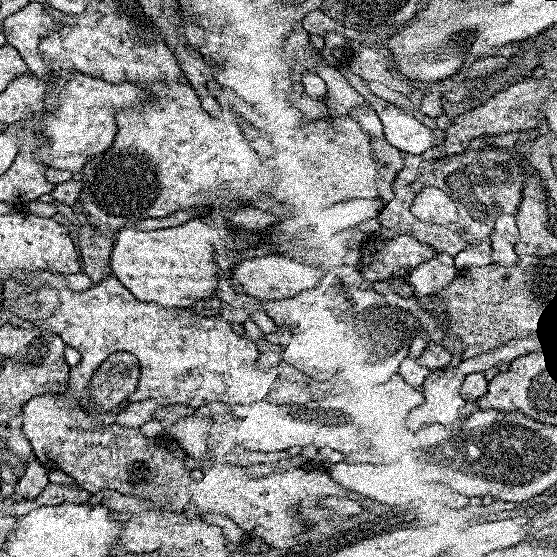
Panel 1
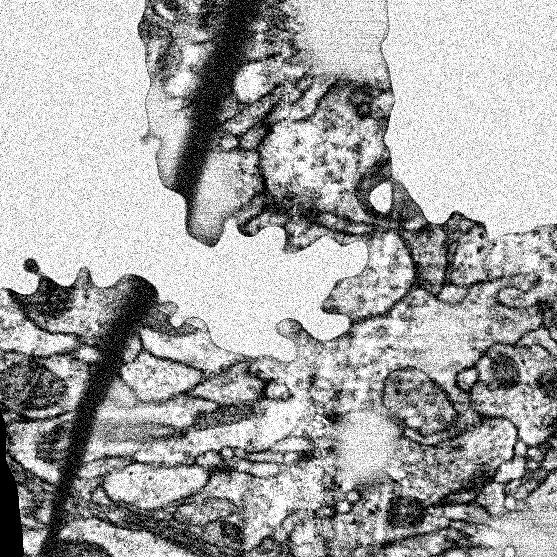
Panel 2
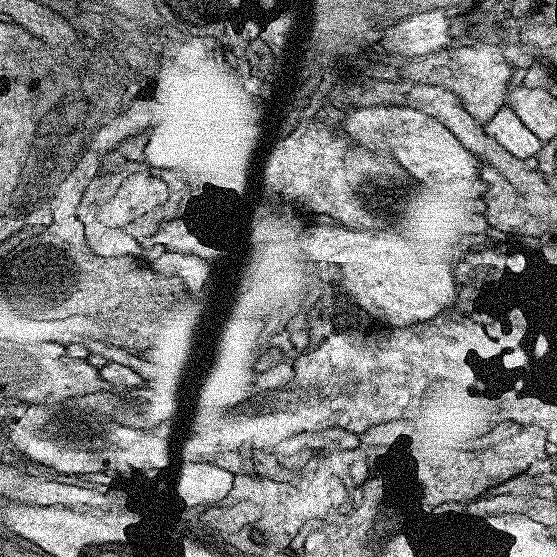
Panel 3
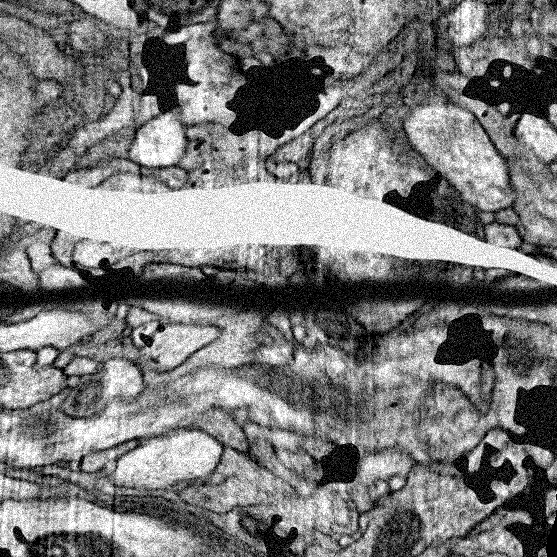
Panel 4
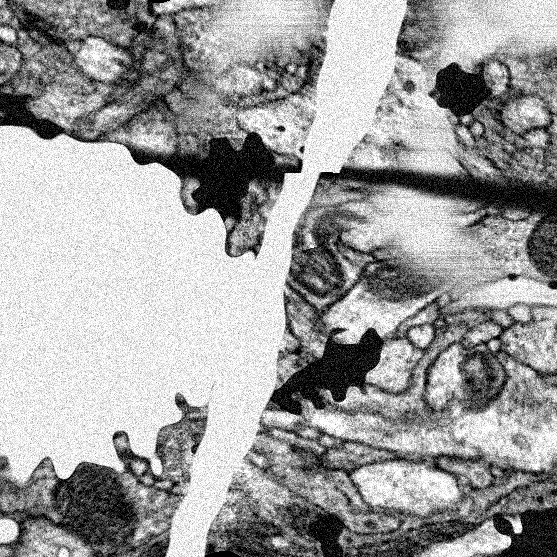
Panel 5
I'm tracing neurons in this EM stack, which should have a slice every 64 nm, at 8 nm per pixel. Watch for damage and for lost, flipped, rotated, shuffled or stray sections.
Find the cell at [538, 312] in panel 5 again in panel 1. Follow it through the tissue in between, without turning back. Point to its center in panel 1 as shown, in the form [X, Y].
[553, 387]

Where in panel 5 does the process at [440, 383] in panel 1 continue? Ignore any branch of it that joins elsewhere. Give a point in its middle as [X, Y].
[445, 379]

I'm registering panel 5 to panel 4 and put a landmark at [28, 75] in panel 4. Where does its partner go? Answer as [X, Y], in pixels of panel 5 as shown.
[555, 122]

